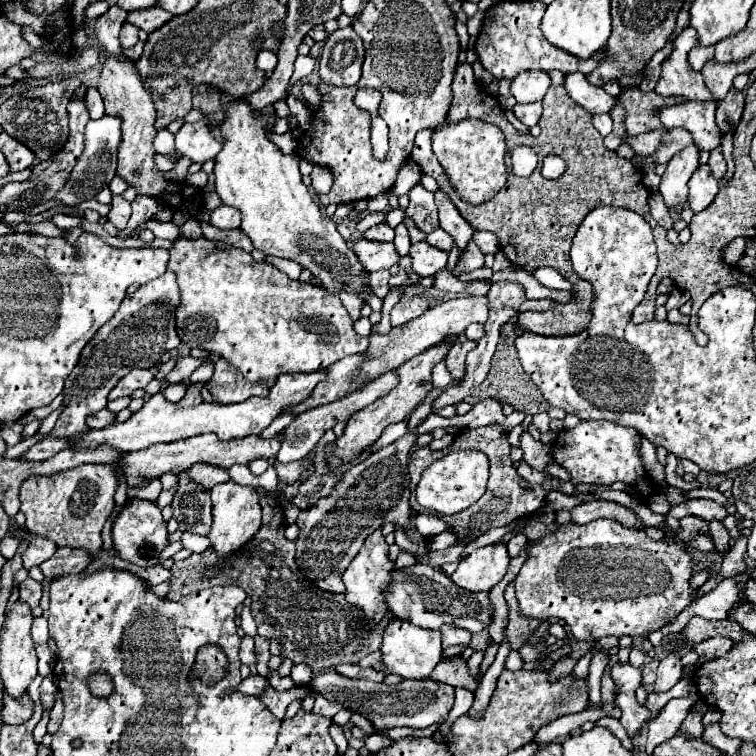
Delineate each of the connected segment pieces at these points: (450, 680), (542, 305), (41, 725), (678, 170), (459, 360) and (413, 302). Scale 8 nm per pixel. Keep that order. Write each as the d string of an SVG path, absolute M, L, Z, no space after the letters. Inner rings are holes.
M454 656L454 658L446 658L442 660L430 674L430 680L434 682L442 682L442 684L450 684L450 686L462 686L468 690L476 690L480 684L480 676L474 678L468 672L466 660L462 656Z
M551 299L526 300L519 307L519 312L525 312L528 310L546 311L550 308L555 308L558 304L558 302Z
M50 711L44 712L40 722L36 725L33 730L33 737L35 742L39 745L42 743L44 735L47 733L47 724L49 722Z
M694 144L674 154L672 160L666 164L666 172L662 174L660 180L660 194L664 196L668 208L678 208L686 202L686 194L688 194L686 184L698 166L700 166L698 150Z
M458 340L450 348L450 352L446 356L446 366L448 366L454 382L460 382L464 378L464 374L466 374L466 354L474 348L476 348L474 340Z
M404 294L404 298L392 308L390 312L390 322L392 326L402 326L404 322L410 322L412 318L418 318L420 314L424 314L424 310L428 310L428 302L426 298L418 296L418 294Z

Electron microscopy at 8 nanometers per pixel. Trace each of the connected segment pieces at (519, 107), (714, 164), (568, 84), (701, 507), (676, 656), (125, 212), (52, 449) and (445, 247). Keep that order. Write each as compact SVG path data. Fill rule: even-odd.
M534 102L534 104L516 104L512 108L514 116L524 124L524 126L534 126L540 120L542 114L542 102Z
M716 148L710 152L710 168L712 168L712 174L716 180L722 180L722 176L726 174L726 160L722 156L722 148Z
M568 74L564 80L564 88L568 90L570 98L590 114L610 112L616 104L616 98L610 96L604 88L588 84L584 74Z
M686 500L674 508L670 508L668 512L674 518L684 518L684 516L698 516L706 522L712 520L724 520L726 518L726 508L716 504L714 500Z
M670 652L658 666L658 680L654 684L656 690L670 690L682 678L682 662L680 652Z
M114 196L110 206L112 206L112 210L108 214L108 220L116 226L118 232L122 232L126 228L128 218L130 218L130 202L126 202L122 196Z
M44 438L44 440L36 442L28 452L24 452L22 458L28 460L28 462L42 462L42 460L48 460L50 456L54 456L60 450L64 450L64 440Z
M436 228L432 234L428 234L428 236L426 236L426 242L428 242L430 246L442 250L442 252L450 252L452 246L454 246L452 238L448 238L448 234L444 234L442 228Z

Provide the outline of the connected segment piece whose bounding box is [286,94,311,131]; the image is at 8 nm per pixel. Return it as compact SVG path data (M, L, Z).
M289 95L286 99L291 115L293 115L302 130L307 130L310 126L311 111L306 109L303 103L293 95Z

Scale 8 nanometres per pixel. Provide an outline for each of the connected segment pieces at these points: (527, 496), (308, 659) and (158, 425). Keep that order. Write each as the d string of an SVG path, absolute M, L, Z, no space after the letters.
M500 424L464 428L458 432L454 446L458 450L464 450L464 448L480 450L490 460L490 480L488 480L488 488L486 488L484 496L478 502L474 502L468 510L462 510L452 516L442 516L454 528L456 536L460 536L460 538L478 536L478 534L484 534L492 526L504 526L514 520L534 516L542 508L548 492L542 486L528 486L528 482L524 482L524 478L520 478L516 474L516 468L512 466L512 460L510 460L510 444L506 440L506 430Z
M304 456L292 464L274 462L276 474L278 474L278 488L266 490L266 496L260 498L262 506L262 526L252 536L250 542L246 542L240 550L228 556L216 554L212 548L208 548L202 554L192 554L188 560L174 562L172 566L172 578L170 578L170 600L180 600L194 590L204 590L212 586L226 586L236 584L240 586L248 598L252 600L252 618L256 620L258 634L268 640L278 640L282 644L282 656L290 658L294 664L304 662L314 672L320 670L332 670L342 662L358 662L360 658L368 656L370 652L376 652L382 642L382 632L386 628L386 622L392 620L394 614L386 614L384 622L376 626L376 630L364 630L364 622L360 622L360 614L348 606L344 600L344 594L328 594L324 590L316 590L316 586L308 584L308 580L302 578L296 560L294 560L294 542L286 540L284 528L284 510L278 504L278 494L298 482L300 474L308 470L312 458Z
M316 372L316 374L280 374L276 386L270 390L266 398L248 398L246 402L240 404L206 404L202 402L200 406L192 408L182 408L172 402L168 402L162 392L154 394L150 400L144 402L144 406L134 412L126 422L110 424L100 430L88 430L84 434L76 434L68 440L68 448L96 448L96 446L110 446L114 450L122 452L132 452L132 450L142 450L152 444L168 444L176 440L186 440L198 434L216 434L220 440L232 440L232 438L244 438L250 434L260 434L264 428L270 426L270 422L288 406L294 406L296 402L304 402L308 394L312 394L316 382L324 378L326 372Z

